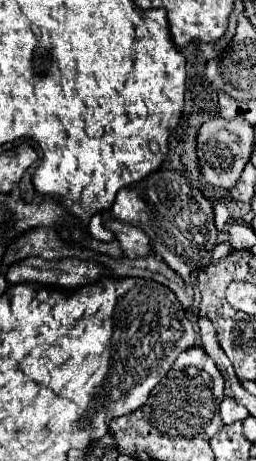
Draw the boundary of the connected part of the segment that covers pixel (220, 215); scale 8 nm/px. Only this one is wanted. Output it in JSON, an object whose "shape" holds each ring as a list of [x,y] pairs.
{"shape":[[[213,203],[213,207],[215,207],[215,227],[221,231],[225,227],[225,223],[229,221],[229,211],[221,203]]]}

